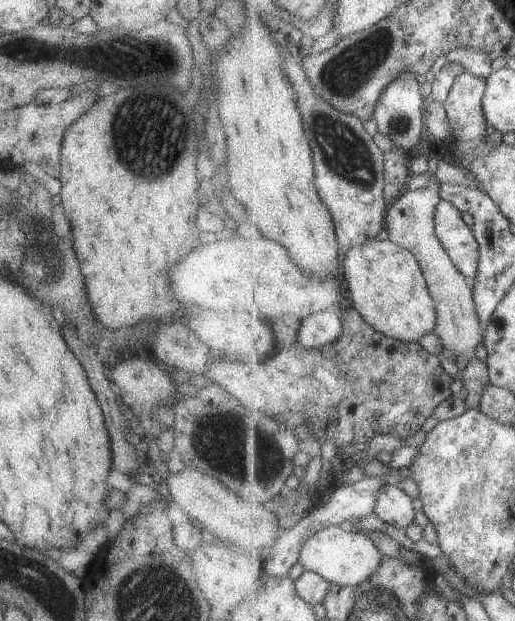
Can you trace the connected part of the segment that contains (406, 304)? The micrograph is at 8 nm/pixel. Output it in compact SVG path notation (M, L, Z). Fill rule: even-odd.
M389 239L356 244L344 256L342 273L353 307L378 332L410 343L419 343L428 332L434 333L438 319L435 301L418 258L408 248Z

